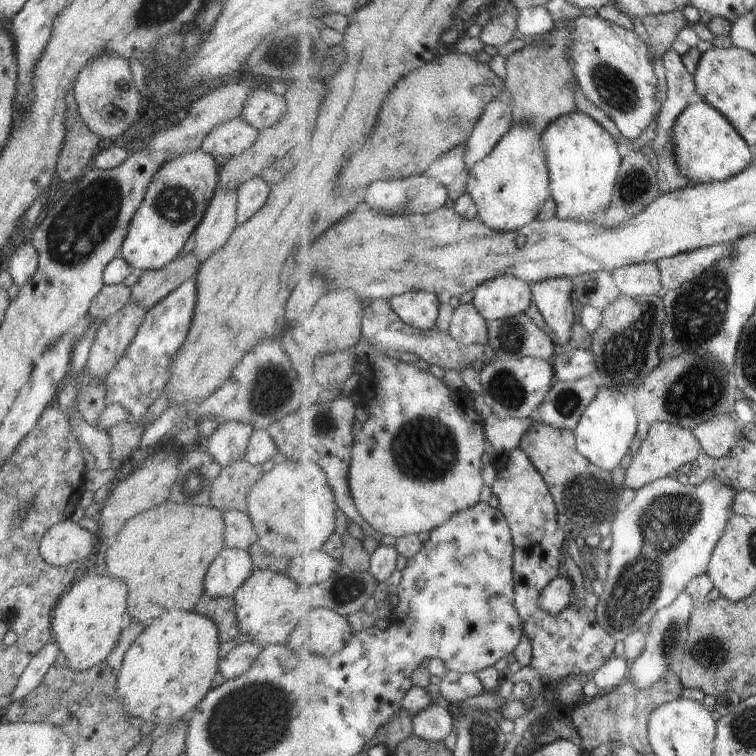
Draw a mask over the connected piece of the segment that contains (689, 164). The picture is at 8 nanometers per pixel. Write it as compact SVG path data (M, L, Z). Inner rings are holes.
M696 100L676 124L673 140L677 143L678 164L692 184L724 182L744 172L755 160L755 148L741 135L731 120L706 100Z

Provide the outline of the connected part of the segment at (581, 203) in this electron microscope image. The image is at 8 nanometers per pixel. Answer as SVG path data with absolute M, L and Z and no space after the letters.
M582 111L555 120L543 132L542 146L548 154L552 198L558 204L557 217L560 220L604 222L614 204L626 148L602 124Z

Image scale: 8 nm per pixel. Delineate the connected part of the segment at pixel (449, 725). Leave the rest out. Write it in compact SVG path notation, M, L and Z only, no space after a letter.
M436 702L428 710L415 715L411 734L424 740L444 742L452 732L456 732L454 726L458 727L458 724L454 722L447 703Z

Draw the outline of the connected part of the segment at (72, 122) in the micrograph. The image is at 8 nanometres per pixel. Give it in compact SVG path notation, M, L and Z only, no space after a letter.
M73 88L66 92L65 101L66 136L57 160L57 173L62 180L73 182L80 179L85 170L92 165L93 158L99 151L98 144L101 138L82 122Z

